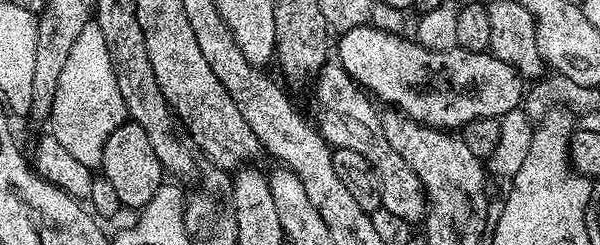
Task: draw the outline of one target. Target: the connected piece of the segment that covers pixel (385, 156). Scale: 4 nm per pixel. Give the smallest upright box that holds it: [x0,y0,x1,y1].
[314,61,428,224]

